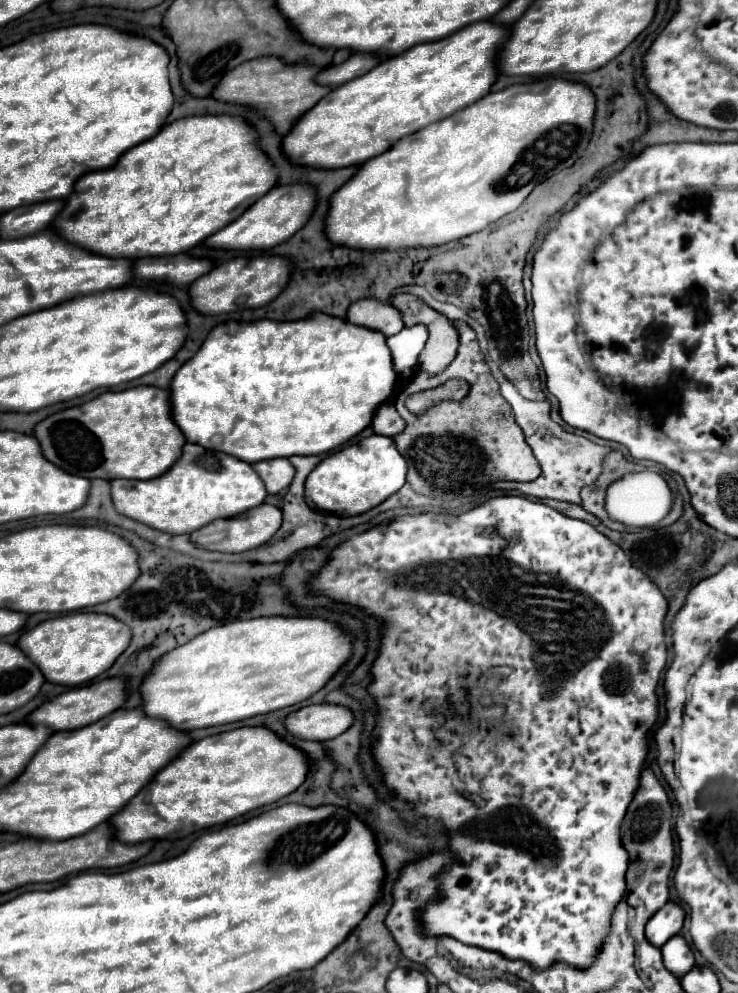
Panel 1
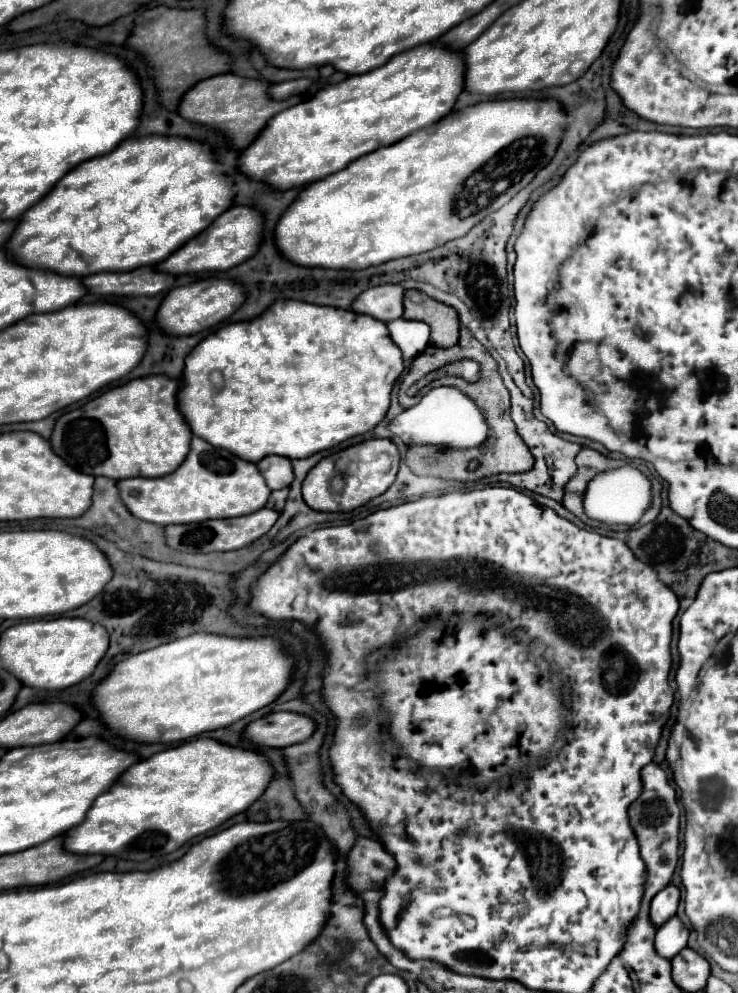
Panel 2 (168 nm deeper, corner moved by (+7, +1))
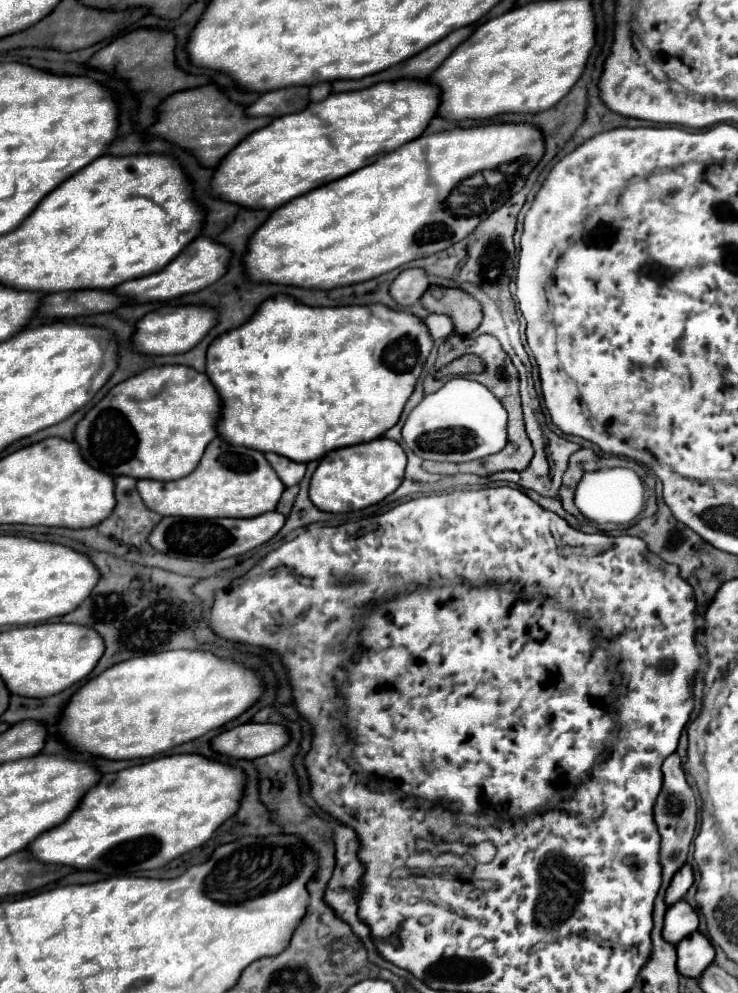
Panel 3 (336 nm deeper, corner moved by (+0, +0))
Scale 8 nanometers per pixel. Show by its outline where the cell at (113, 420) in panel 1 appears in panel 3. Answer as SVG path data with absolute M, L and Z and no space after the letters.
M160 365L150 367L106 393L76 427L76 441L82 447L84 459L94 467L118 475L130 475L134 479L180 479L194 471L208 443L218 435L216 423L220 417L220 397L212 381L186 365Z

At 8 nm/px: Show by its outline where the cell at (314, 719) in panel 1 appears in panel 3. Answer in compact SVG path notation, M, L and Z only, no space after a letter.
M244 723L210 741L212 751L232 759L258 759L288 743L288 731L274 723Z

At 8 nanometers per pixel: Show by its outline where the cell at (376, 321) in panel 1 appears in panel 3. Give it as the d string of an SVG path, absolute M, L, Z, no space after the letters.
M404 269L392 283L390 287L390 295L396 299L398 305L402 307L410 307L414 305L424 291L430 287L428 281L428 273L424 273L424 269Z

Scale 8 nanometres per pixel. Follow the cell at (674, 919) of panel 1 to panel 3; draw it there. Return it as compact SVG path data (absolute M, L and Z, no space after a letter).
M686 863L672 877L672 883L670 883L668 891L666 891L666 905L672 905L678 899L682 899L686 895L686 891L690 889L692 883L694 883L694 873L692 873L692 867Z

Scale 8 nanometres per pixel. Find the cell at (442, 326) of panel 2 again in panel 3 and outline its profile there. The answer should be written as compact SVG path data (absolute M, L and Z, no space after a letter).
M430 285L422 295L422 305L430 313L450 315L454 321L456 333L472 333L482 323L482 305L462 289Z

